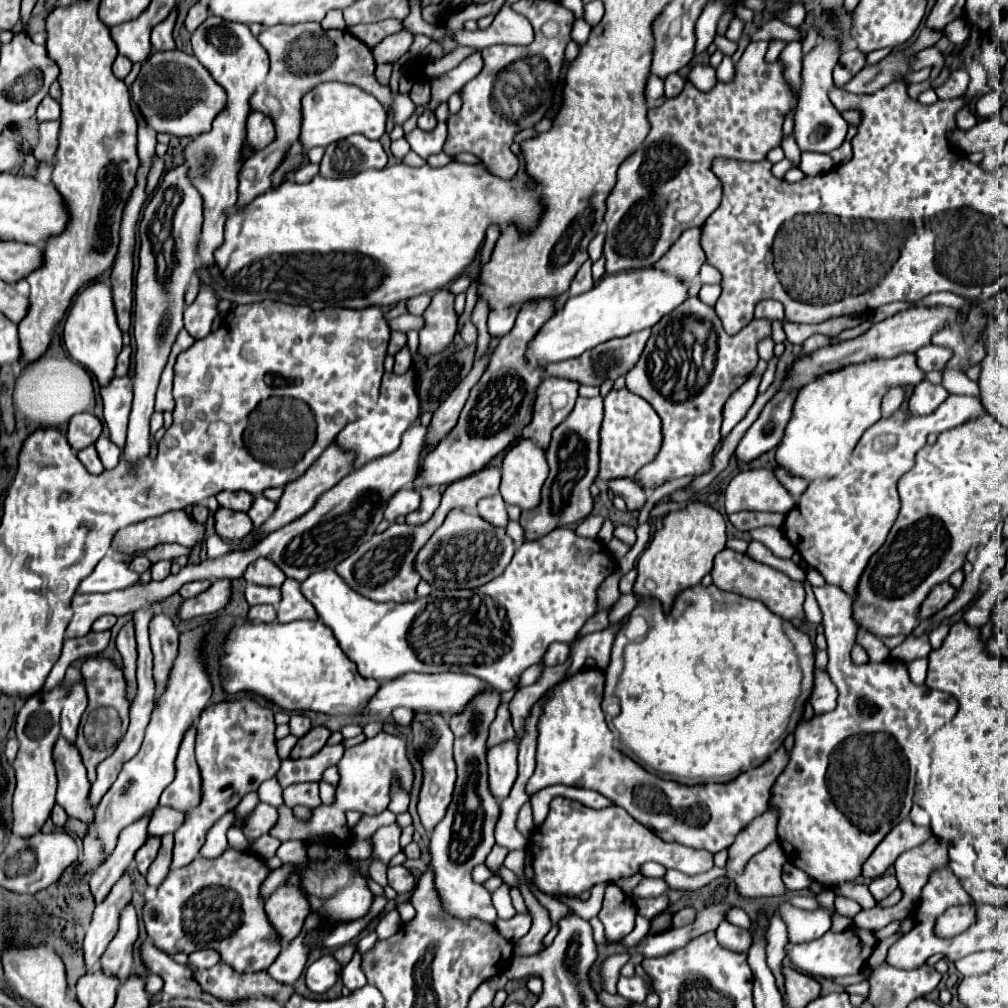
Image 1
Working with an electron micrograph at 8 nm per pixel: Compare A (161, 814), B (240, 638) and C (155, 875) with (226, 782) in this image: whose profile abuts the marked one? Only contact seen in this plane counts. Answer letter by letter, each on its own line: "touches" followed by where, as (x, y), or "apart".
A: touches (181, 823)
B: touches (248, 693)
C: touches (172, 851)

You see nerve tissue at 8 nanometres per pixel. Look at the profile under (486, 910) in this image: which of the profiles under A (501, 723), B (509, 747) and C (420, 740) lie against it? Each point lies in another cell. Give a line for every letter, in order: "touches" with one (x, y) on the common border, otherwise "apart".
A: touches (489, 727)
B: touches (487, 779)
C: touches (456, 773)

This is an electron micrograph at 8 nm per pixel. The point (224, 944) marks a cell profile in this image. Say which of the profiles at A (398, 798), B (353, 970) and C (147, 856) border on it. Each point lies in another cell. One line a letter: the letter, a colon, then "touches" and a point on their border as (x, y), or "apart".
A: apart
B: apart
C: apart

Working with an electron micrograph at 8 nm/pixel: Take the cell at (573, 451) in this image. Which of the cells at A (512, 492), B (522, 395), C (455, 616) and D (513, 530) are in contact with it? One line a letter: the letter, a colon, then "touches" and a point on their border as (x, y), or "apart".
A: touches (542, 486)
B: apart
C: touches (547, 533)
D: touches (523, 529)

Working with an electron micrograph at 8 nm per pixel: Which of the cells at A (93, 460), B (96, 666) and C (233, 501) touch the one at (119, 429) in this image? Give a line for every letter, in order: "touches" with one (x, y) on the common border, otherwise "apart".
A: apart
B: apart
C: apart

